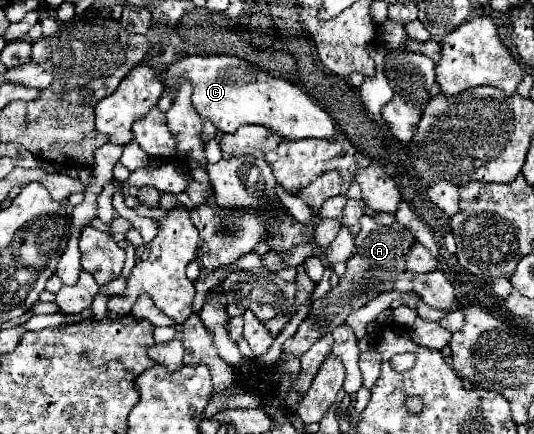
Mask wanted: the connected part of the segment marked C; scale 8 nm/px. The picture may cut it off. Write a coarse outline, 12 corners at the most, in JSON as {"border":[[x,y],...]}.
{"border":[[188,56],[196,112],[222,132],[264,126],[332,140],[334,120],[296,84],[238,56]]}

